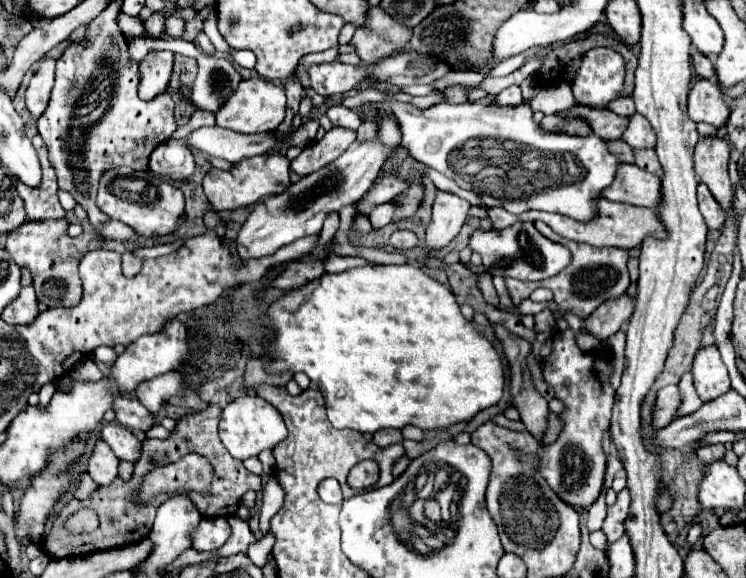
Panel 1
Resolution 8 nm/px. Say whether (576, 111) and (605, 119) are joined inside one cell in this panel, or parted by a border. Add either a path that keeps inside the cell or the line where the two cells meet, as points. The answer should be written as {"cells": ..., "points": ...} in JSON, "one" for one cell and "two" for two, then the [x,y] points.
{"cells":"one","points":[[591,116]]}

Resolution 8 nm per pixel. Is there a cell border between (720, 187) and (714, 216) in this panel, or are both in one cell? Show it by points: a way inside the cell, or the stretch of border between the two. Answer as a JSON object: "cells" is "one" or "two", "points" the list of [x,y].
{"cells":"two","points":[[698,183],[703,183],[709,188],[713,198],[721,206],[721,210],[727,213]]}

